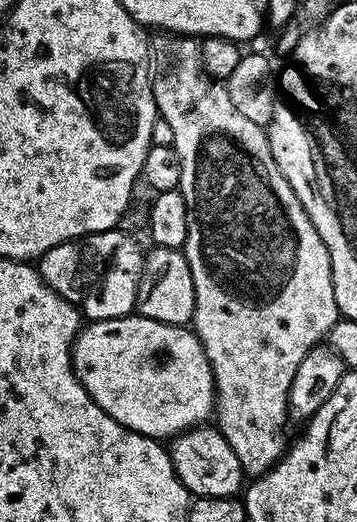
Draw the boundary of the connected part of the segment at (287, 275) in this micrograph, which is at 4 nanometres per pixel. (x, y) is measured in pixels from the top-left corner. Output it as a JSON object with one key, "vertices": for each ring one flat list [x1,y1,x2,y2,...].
{"vertices":[[155,35,150,38,147,47,147,60,151,71,151,90,155,96,155,108,162,124,164,121,168,131,171,132,169,141,179,157,181,167,178,191,184,197,188,221,188,233,187,238,184,239,182,251,187,257,195,292,193,332,203,344,207,361,211,365,211,374,215,379,217,417,219,413,217,428,229,443,229,447,233,447,244,474,248,478,254,479,266,473,281,456,278,441,279,428,282,427,283,421,288,420,287,395,290,391,295,366,299,365,303,357,330,334,336,321,340,320,341,314,333,295,329,251,325,247,325,243,321,243,321,235,317,235,317,231,313,227,305,207,301,207,293,187,289,187,285,175,281,175,281,171,273,159,273,151,267,142,264,126,245,119,245,115,241,115,241,111,237,111,237,107,233,105,233,99,229,97,226,84,207,76,203,68,203,60,199,57,199,46,200,42,190,35]]}

